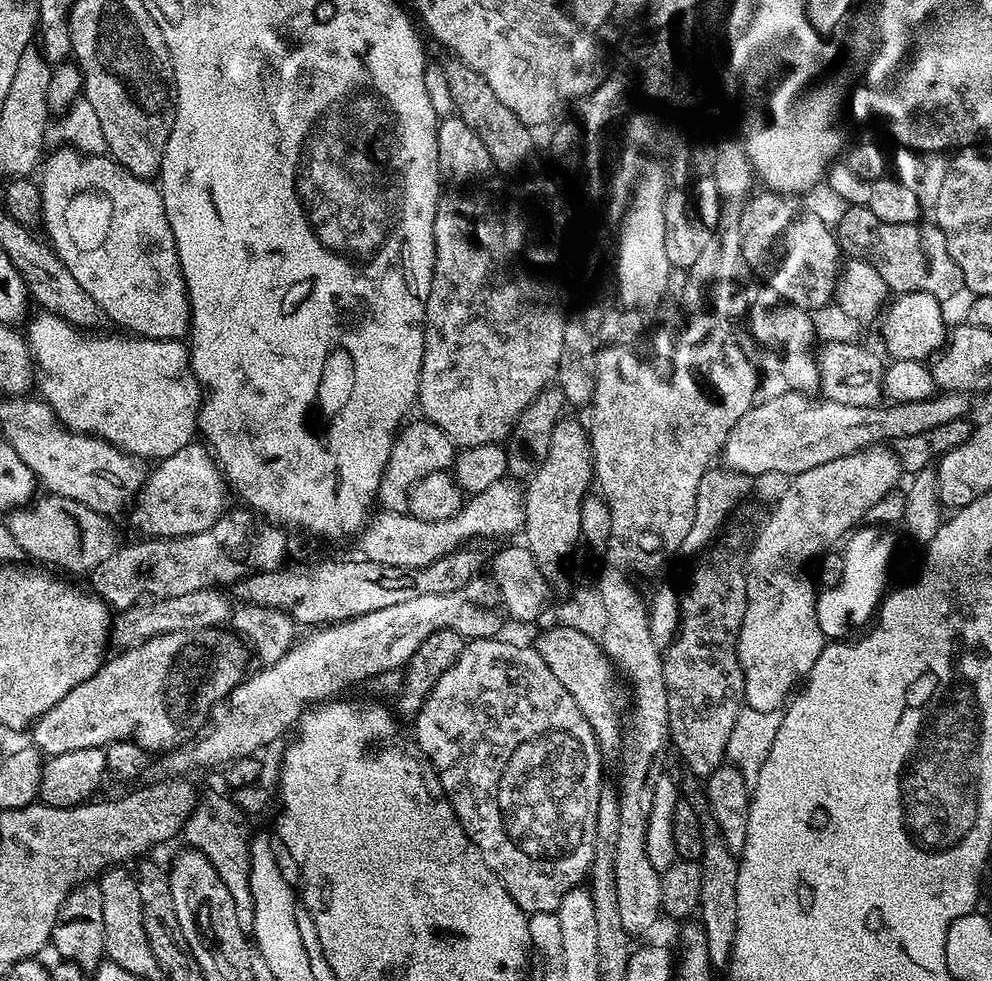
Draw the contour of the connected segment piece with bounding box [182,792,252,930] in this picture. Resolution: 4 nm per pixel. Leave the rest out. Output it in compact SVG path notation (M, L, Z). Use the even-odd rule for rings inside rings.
M208 792L196 801L196 808L184 823L182 836L189 840L195 851L201 852L218 870L222 882L230 890L234 898L234 906L238 910L238 922L246 930L246 922L250 922L252 908L252 892L248 889L248 828L244 825L245 813L235 803L231 795L219 796L216 792Z

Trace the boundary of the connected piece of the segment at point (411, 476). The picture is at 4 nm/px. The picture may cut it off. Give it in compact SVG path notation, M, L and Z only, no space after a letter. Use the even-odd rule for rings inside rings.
M423 418L405 423L396 433L396 441L390 450L390 458L384 467L382 482L376 491L376 500L379 507L385 512L408 511L408 495L412 488L422 478L435 472L448 472L456 463L457 445L438 426Z

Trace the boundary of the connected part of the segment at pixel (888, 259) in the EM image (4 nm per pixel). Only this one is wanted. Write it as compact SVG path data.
M854 204L848 207L842 222L838 222L834 231L836 241L840 243L841 253L848 258L865 260L870 266L874 266L893 293L934 294L934 298L948 302L951 296L965 291L962 270L958 270L958 262L950 258L946 234L942 234L935 222L924 223L882 222L882 218L877 218L871 210Z

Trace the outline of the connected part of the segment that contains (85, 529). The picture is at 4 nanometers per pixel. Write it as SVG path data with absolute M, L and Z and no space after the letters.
M48 494L45 497L13 509L6 518L21 553L34 559L31 561L50 568L58 566L65 573L91 574L121 547L122 540L116 537L116 528L105 513L90 510L90 506L82 506L82 502L65 496Z

